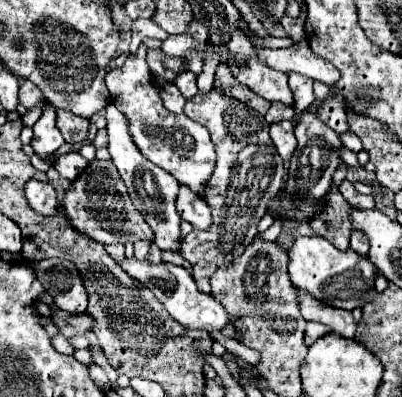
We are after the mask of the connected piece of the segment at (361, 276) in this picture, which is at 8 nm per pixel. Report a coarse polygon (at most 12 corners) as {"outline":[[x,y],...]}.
{"outline":[[318,236],[288,248],[290,282],[344,310],[376,296],[374,264]]}

